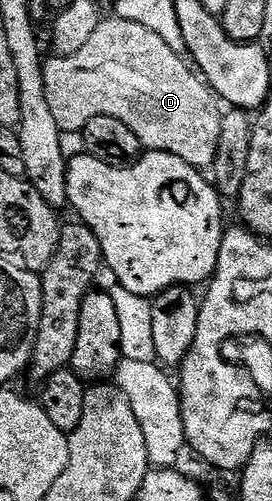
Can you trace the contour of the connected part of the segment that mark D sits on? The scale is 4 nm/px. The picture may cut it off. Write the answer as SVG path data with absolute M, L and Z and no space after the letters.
M106 17L80 53L53 58L45 60L44 85L61 131L81 131L92 117L116 117L140 137L143 148L172 153L199 169L212 167L224 114L220 100L201 74L152 29Z

